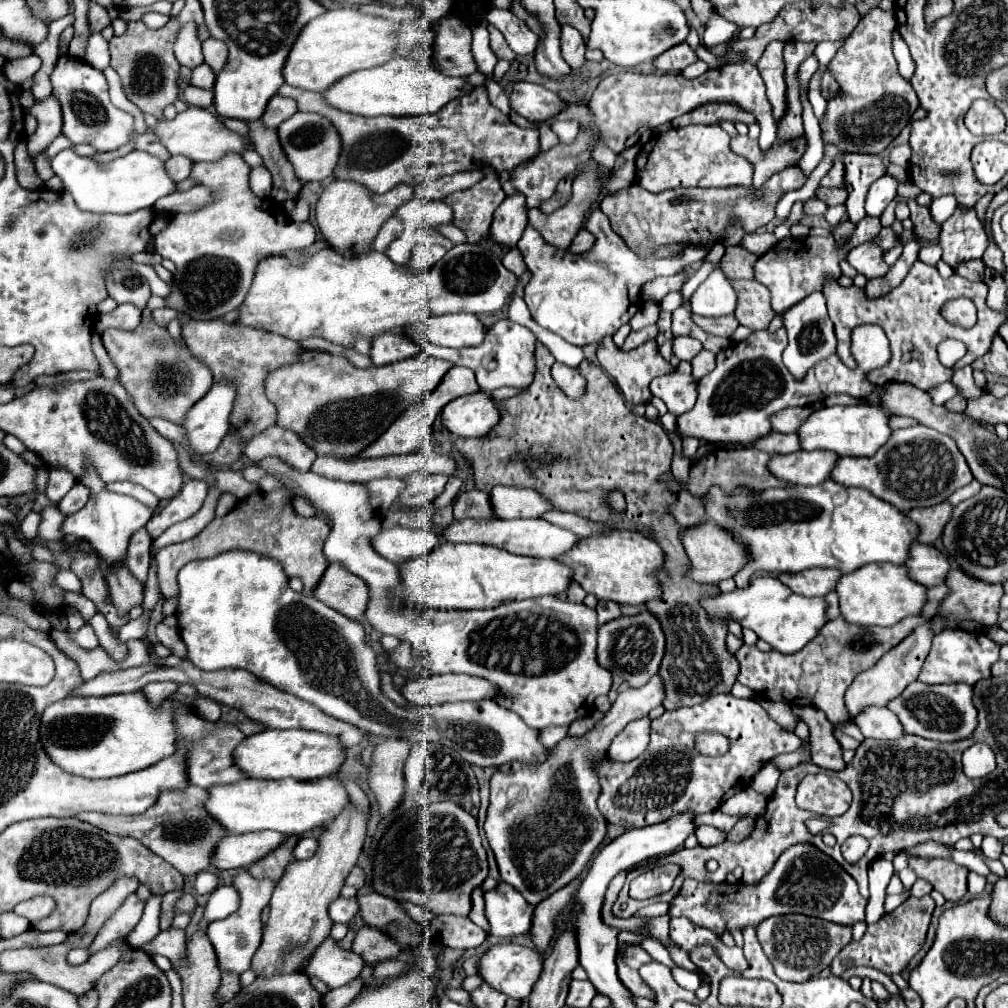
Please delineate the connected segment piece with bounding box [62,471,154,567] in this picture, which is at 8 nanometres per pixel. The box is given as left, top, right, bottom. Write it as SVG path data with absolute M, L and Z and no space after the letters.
M86 471L80 477L80 483L90 487L90 491L92 491L90 501L80 511L72 513L66 519L62 529L66 535L86 539L96 549L96 553L102 557L102 561L108 563L108 567L116 567L116 563L122 563L126 559L130 537L150 521L150 517L154 515L154 509L146 507L144 503L140 503L132 497L124 497L124 495L116 495L116 493L106 491L102 479L98 479L98 475L94 471Z

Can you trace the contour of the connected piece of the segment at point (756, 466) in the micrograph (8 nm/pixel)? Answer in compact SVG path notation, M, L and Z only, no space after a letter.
M714 449L690 467L686 491L690 491L692 495L706 495L710 487L716 485L724 491L724 495L732 495L736 487L748 487L748 491L766 491L772 487L786 487L788 485L786 481L774 477L768 471L770 459L772 459L772 453L766 453L760 449Z

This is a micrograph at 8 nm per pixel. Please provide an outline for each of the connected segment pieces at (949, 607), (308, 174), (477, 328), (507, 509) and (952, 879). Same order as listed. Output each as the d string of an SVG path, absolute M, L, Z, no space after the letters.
M954 569L946 585L950 587L950 597L944 599L940 613L948 617L950 627L956 627L962 619L974 619L986 627L998 625L1000 599L1004 595L1002 583L980 583L980 579Z
M298 111L282 123L280 143L302 183L322 181L334 173L334 167L340 157L340 135L338 135L336 127L332 127L332 123L328 123L328 119L314 115L314 113Z
M454 313L442 317L430 317L422 323L406 327L406 335L412 337L414 333L426 333L428 339L442 347L474 347L476 343L484 341L488 327L474 313Z
M494 487L492 507L498 519L524 519L524 517L542 517L546 511L556 507L534 489L516 489L516 487Z
M934 859L934 861L912 861L910 867L918 873L918 877L930 881L936 891L940 891L946 901L958 903L966 895L966 877L968 869L952 863L950 859Z

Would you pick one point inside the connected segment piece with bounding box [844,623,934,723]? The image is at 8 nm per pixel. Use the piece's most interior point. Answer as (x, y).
(878, 686)

